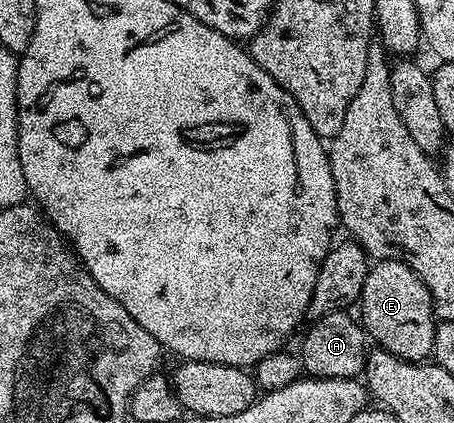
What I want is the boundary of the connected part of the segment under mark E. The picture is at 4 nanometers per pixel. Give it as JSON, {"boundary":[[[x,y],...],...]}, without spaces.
{"boundary":[[[396,258],[376,261],[365,276],[362,306],[361,325],[378,349],[388,350],[406,362],[426,362],[432,357],[437,321],[435,305],[431,302],[429,288],[425,288],[411,266],[398,262]]]}

